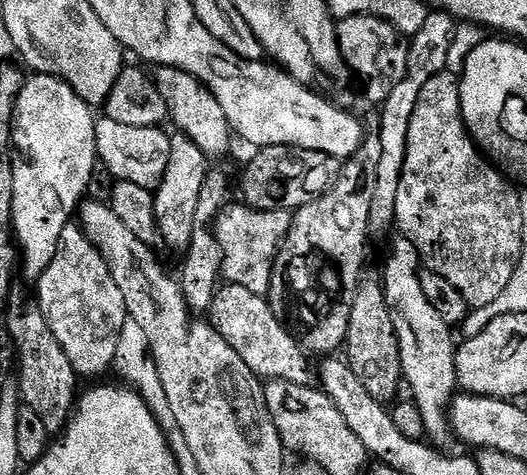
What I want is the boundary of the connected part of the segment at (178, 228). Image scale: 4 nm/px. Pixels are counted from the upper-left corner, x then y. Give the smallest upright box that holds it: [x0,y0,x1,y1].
[153,132,211,255]

